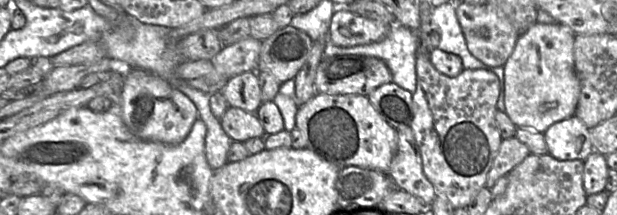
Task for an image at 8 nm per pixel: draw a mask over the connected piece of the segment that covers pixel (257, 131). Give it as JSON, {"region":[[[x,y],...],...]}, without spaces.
{"region":[[[229,106],[220,119],[221,126],[234,141],[244,142],[250,138],[264,138],[265,130],[255,113]]]}

